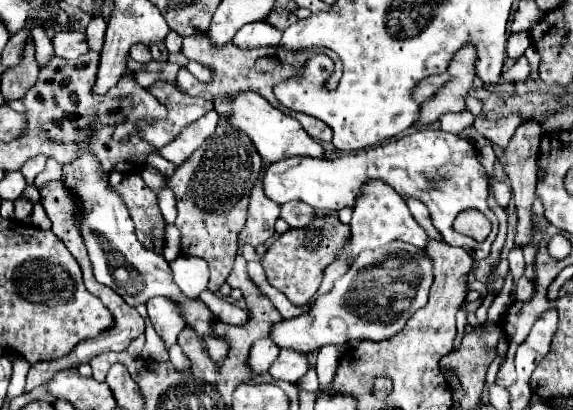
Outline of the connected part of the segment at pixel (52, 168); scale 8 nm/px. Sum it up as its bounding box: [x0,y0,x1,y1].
[36,160,62,190]

